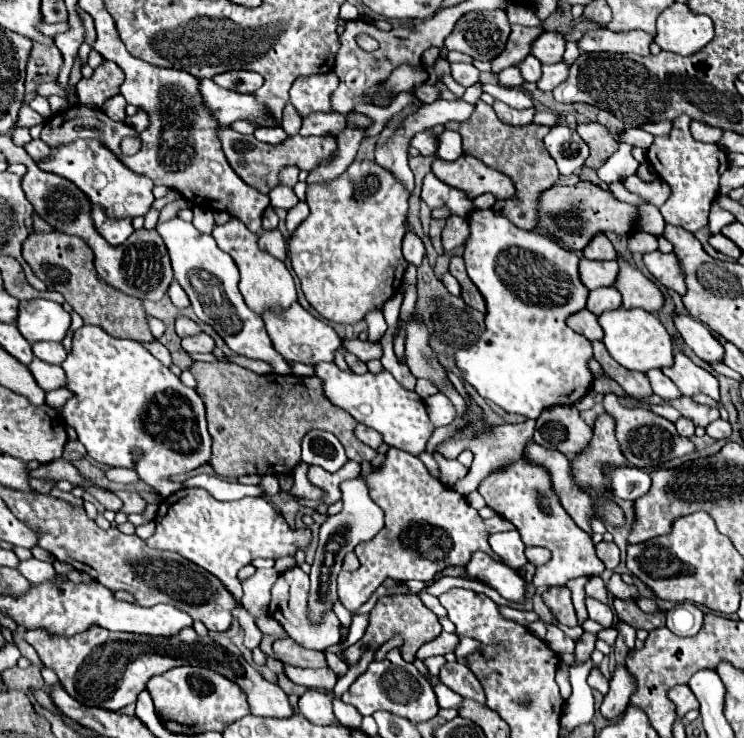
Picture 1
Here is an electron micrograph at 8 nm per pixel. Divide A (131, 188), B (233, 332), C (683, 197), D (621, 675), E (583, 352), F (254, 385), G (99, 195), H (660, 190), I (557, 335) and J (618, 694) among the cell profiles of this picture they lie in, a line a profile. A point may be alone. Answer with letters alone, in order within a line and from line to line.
A G
B
C
D J
E I
F
H

